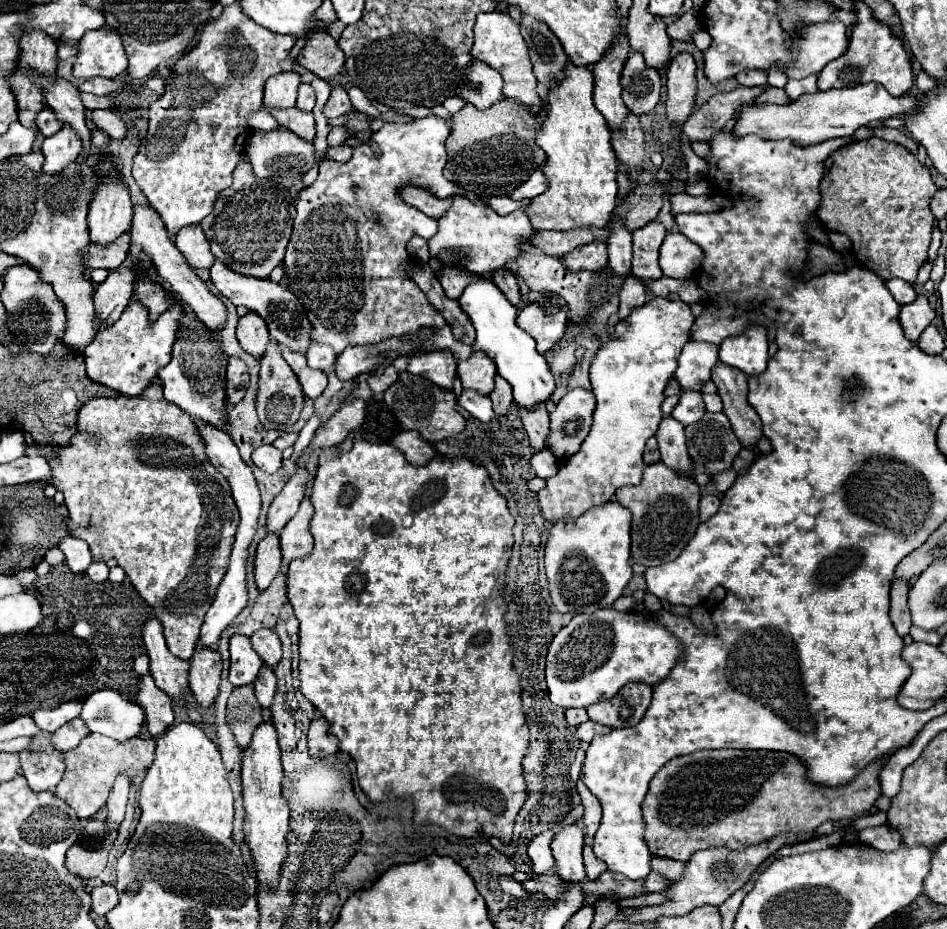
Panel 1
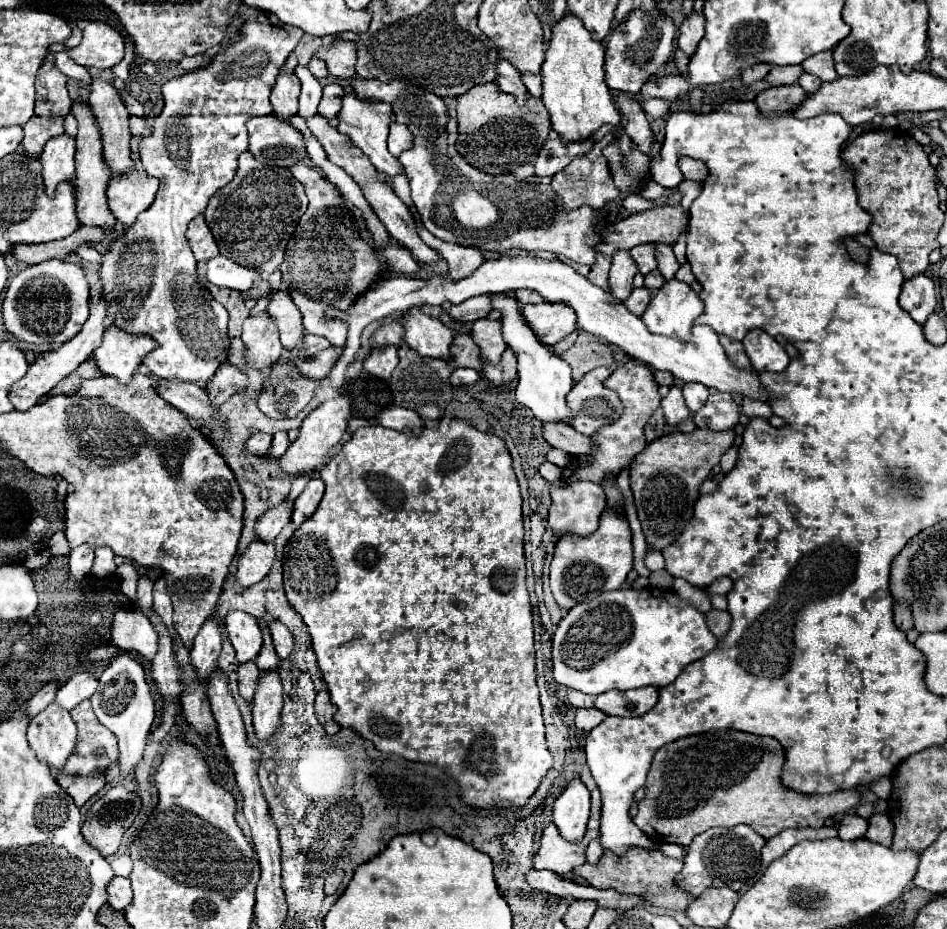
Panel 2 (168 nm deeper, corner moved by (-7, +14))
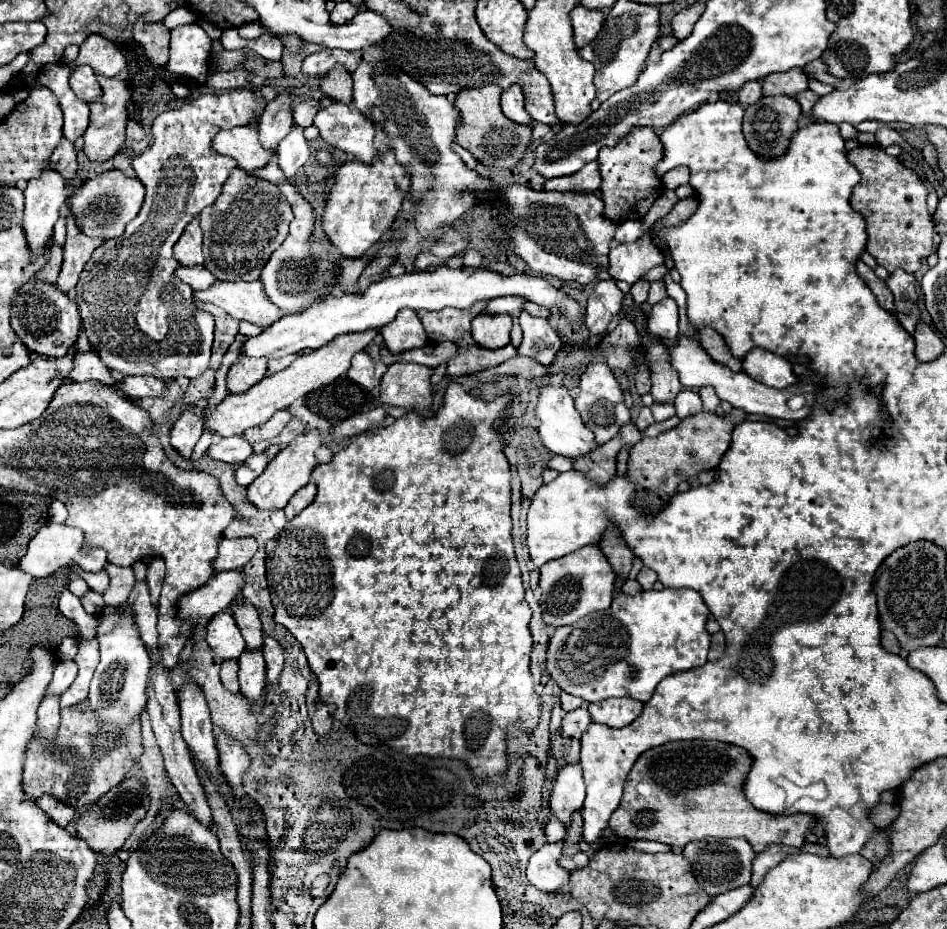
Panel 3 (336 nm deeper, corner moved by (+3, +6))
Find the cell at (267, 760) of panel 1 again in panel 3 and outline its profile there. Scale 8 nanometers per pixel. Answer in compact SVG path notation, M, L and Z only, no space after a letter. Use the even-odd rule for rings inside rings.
M248 649L238 657L238 679L240 679L240 689L252 703L254 711L262 709L264 703L264 687L266 687L266 663L260 653L248 653Z

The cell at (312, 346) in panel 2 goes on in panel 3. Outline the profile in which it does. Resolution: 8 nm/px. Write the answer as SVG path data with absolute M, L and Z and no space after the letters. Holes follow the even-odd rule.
M288 355L288 357L282 357L282 359L272 359L272 361L268 361L268 375L272 375L272 373L276 373L276 371L282 371L282 369L286 369L294 359L296 359L298 355Z

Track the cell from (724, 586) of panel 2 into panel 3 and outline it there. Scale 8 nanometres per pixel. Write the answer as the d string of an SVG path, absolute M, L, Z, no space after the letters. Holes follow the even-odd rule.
M664 587L660 591L654 591L654 589L640 591L634 597L618 593L612 599L612 607L608 611L586 615L574 625L564 625L556 629L548 645L546 667L550 677L566 693L582 697L590 703L604 701L610 697L632 697L646 703L652 697L656 685L664 677L680 671L690 671L706 663L706 655L710 647L706 621L708 621L708 607L702 601L702 595L692 589Z

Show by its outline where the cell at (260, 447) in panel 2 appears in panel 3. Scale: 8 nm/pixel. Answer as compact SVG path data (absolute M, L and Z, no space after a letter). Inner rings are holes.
M238 435L230 437L230 439L218 439L206 451L208 451L208 457L212 457L216 461L230 463L230 465L242 463L252 455L250 443L244 441L244 437L238 437Z

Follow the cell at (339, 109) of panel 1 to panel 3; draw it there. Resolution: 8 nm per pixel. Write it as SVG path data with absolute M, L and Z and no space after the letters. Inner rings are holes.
M304 101L304 103L298 103L294 109L292 109L292 117L294 117L294 125L306 129L312 125L312 119L314 115L318 113L318 101Z

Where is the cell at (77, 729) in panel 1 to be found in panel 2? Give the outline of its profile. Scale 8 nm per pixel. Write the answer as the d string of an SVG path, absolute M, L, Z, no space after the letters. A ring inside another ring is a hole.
M88 699L70 713L78 727L78 743L74 755L66 761L62 771L70 775L88 775L94 769L110 769L118 759L114 733L110 733L110 729L98 721Z

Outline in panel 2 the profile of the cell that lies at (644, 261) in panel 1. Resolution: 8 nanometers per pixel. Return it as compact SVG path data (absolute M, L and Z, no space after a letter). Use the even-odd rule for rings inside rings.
M654 243L654 247L656 247L656 257L658 257L658 269L664 275L664 279L668 281L668 279L674 277L674 273L680 267L680 263L676 261L670 245L658 245L658 243Z

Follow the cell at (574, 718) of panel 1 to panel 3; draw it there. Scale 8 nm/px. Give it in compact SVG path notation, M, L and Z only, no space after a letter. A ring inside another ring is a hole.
M562 693L560 695L560 705L564 711L572 711L572 709L578 709L584 701L580 697L572 697L570 693Z

